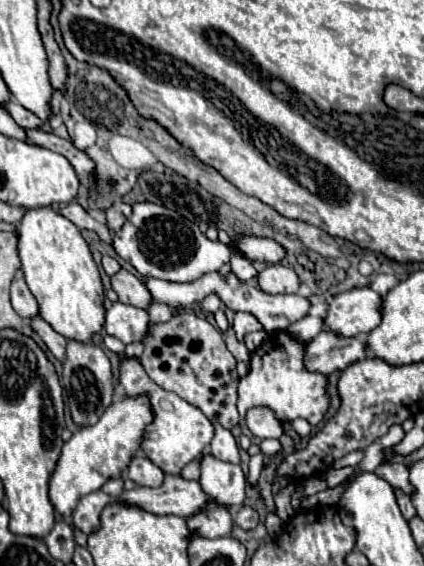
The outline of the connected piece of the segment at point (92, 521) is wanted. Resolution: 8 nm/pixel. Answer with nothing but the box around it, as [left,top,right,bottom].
[72,491,112,535]

